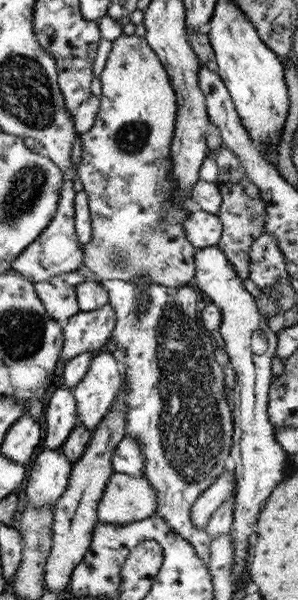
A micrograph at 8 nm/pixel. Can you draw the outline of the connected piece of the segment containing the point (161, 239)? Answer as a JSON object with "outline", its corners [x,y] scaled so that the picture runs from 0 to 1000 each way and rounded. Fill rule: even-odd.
{"outline":[[[409,57],[376,70],[366,98],[332,132],[342,148],[336,180],[315,208],[265,225],[275,250],[258,283],[279,318],[295,327],[309,400],[279,410],[282,442],[272,447],[114,473],[161,527],[205,540],[272,518],[252,492],[258,478],[285,468],[409,467],[446,472],[493,462],[510,473],[607,480],[658,458],[658,415],[631,402],[621,385],[621,372],[641,355],[564,332],[591,313],[591,305],[557,302],[557,288],[577,277],[570,243],[594,187],[591,157],[570,130],[483,60]]]}

